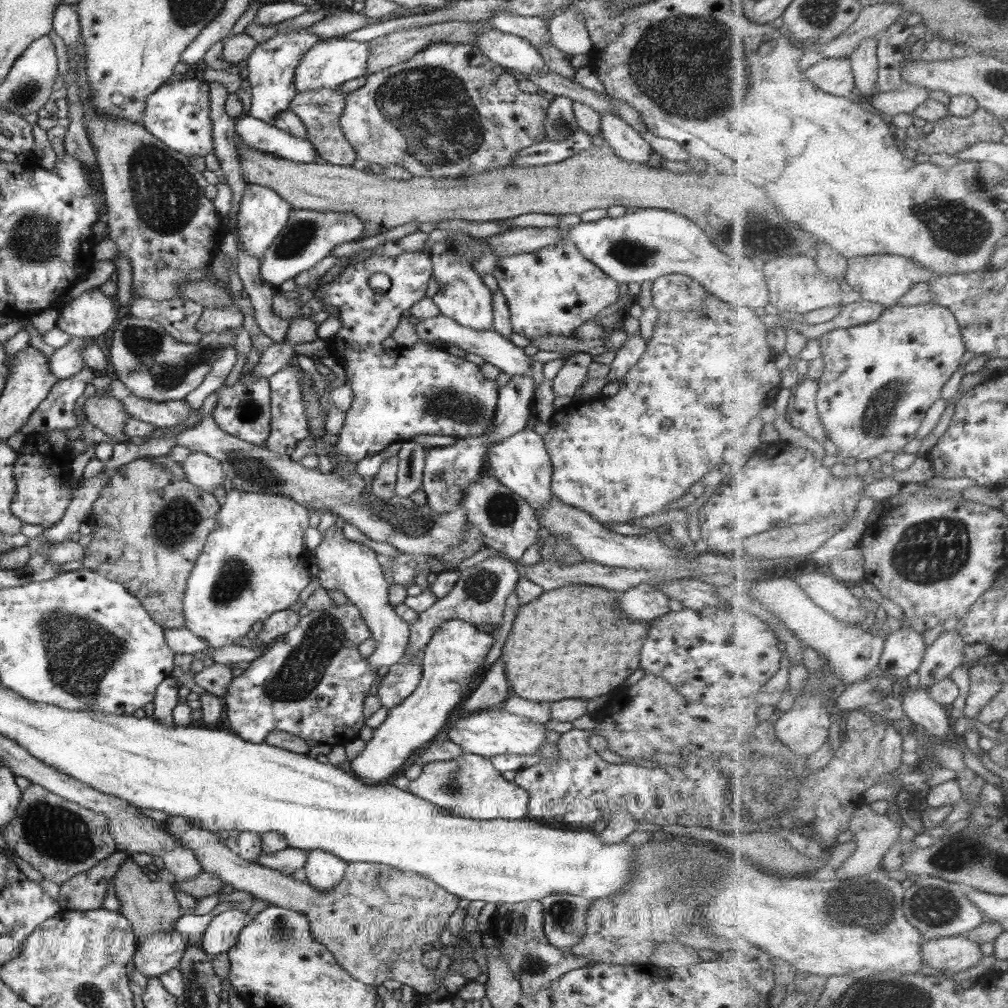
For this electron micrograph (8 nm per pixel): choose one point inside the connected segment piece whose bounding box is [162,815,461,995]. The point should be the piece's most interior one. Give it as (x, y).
(375, 922)

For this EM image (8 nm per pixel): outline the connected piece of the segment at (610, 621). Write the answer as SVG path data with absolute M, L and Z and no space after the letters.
M569 585L559 587L557 590L545 591L542 595L539 595L538 598L532 600L532 602L521 605L518 610L518 614L516 614L514 624L512 624L512 631L508 635L504 646L501 648L501 656L502 662L504 662L506 680L510 682L510 684L508 684L510 692L516 694L516 696L520 696L520 698L524 698L525 700L530 700L532 702L552 704L565 699L581 699L587 702L593 698L609 694L610 691L616 687L623 685L628 676L640 667L640 651L642 650L643 642L649 634L650 624L633 622L625 617L622 617L622 614L618 614L619 611L615 606L616 600L616 591L596 586Z

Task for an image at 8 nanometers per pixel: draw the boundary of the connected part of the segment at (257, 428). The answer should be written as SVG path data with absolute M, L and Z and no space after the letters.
M260 375L250 381L237 381L232 386L222 385L218 389L218 401L213 410L214 420L220 430L250 444L265 445L270 435L270 385L268 378Z

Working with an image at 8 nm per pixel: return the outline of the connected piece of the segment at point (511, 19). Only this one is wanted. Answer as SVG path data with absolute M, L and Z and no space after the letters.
M498 12L498 14L492 14L488 21L496 30L523 38L536 47L550 43L550 33L542 17Z

